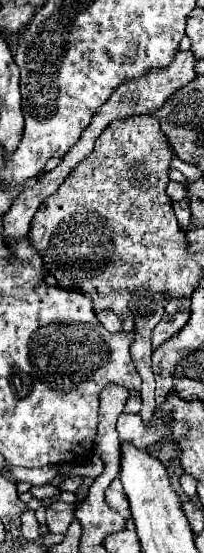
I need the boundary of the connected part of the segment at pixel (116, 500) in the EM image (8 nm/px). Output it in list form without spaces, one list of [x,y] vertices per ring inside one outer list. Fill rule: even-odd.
[[[115,478],[115,480],[111,482],[111,486],[107,488],[105,500],[107,500],[107,504],[109,504],[113,510],[117,510],[125,520],[131,520],[129,502],[127,502],[127,496],[125,496],[125,492],[123,492],[123,486],[121,486],[119,478]]]

